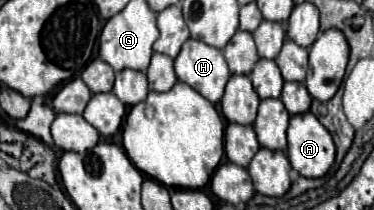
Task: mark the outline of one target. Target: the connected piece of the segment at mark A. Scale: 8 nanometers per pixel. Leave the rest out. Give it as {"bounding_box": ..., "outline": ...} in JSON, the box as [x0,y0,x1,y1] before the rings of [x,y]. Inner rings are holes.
{"bounding_box":[287,111,335,177],"outline":[[[305,111],[305,115],[293,115],[287,129],[287,157],[291,167],[303,177],[323,177],[335,161],[335,143],[331,133],[319,123],[319,119]]]}

